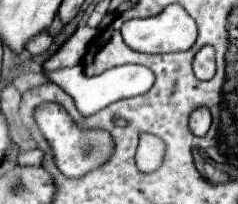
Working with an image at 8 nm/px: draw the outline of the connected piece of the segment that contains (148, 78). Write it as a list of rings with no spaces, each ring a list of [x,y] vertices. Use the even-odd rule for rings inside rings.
[[[125,64],[125,66],[117,66],[111,68],[99,76],[85,76],[83,66],[73,66],[73,68],[63,68],[57,72],[45,72],[47,78],[51,82],[55,82],[59,88],[63,88],[73,100],[77,110],[81,112],[81,116],[93,116],[99,110],[103,110],[105,106],[121,100],[121,98],[131,98],[137,94],[147,92],[153,86],[153,72],[145,66],[133,66],[133,64]]]

